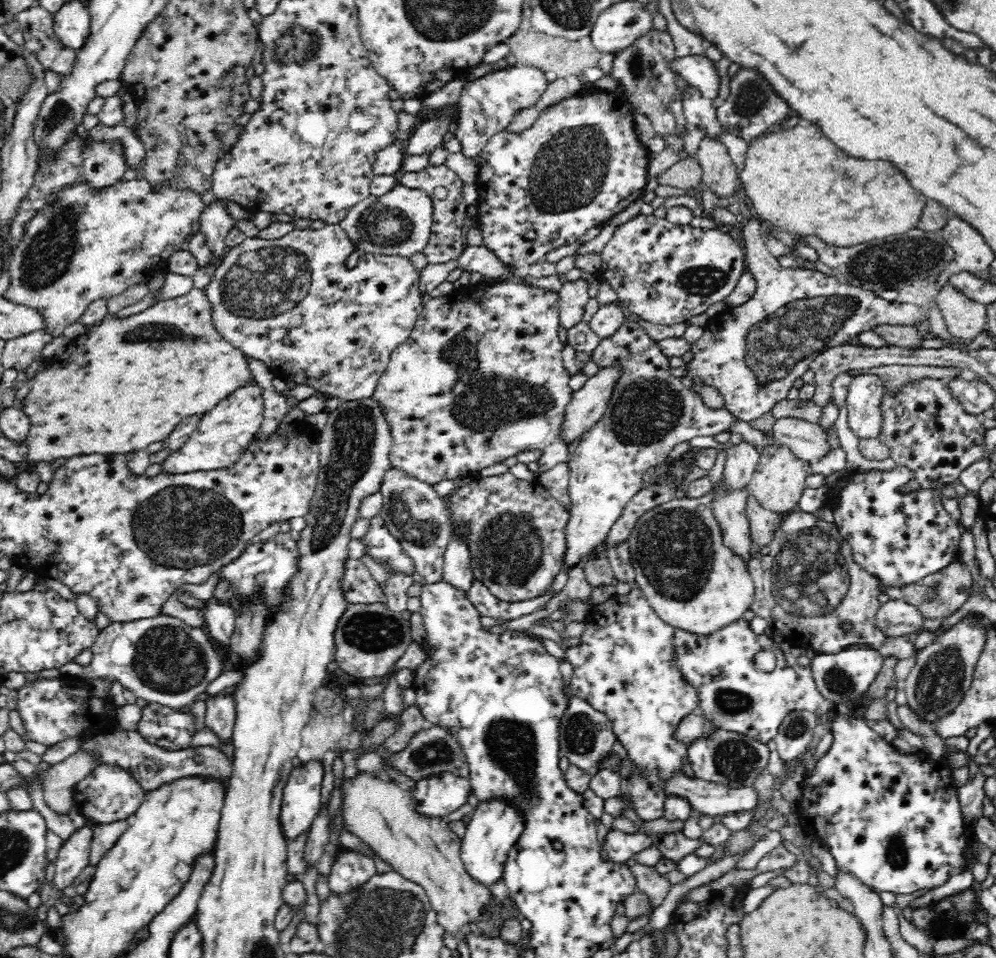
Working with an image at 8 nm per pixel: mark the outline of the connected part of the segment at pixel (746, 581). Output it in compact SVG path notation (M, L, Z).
M719 450L714 466L708 471L712 488L700 498L683 497L661 504L641 516L629 536L632 550L635 581L643 590L651 607L666 624L698 638L709 638L742 619L755 595L755 584L747 564L724 544L722 533L713 513L713 500L721 482L727 451Z

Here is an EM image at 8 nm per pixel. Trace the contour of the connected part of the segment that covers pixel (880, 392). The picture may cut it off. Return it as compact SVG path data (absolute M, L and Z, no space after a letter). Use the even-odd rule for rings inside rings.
M876 375L853 377L846 400L848 428L859 440L879 438L884 426L885 386Z

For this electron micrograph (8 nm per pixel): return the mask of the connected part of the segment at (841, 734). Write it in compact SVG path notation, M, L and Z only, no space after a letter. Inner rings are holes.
M841 711L835 715L832 726L834 742L832 747L818 762L816 766L805 775L802 782L802 797L798 801L798 806L794 813L798 818L800 826L812 839L820 840L824 846L830 850L838 871L842 871L848 876L852 876L859 883L874 890L875 892L889 891L898 895L899 893L914 893L925 887L935 888L944 885L952 876L965 869L963 855L967 849L967 844L974 836L972 828L965 827L960 811L960 804L957 799L958 784L954 784L954 772L944 756L930 756L930 752L919 751L910 753L900 753L891 744L885 742L878 732L875 732L864 722L851 714Z

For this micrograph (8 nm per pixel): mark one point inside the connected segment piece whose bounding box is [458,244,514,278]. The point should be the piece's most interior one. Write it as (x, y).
(479, 259)

